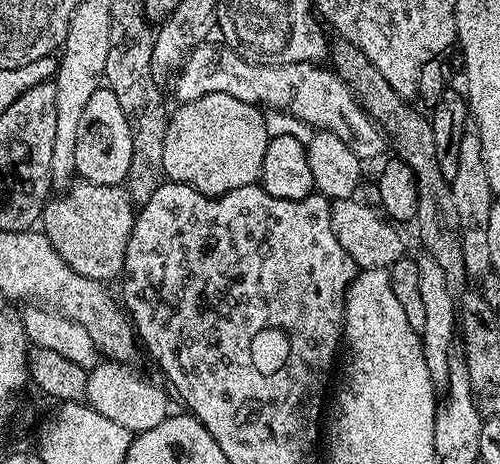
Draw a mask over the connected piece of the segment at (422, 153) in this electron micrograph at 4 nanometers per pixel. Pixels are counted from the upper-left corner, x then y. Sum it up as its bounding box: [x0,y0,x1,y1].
[328,39,468,287]

